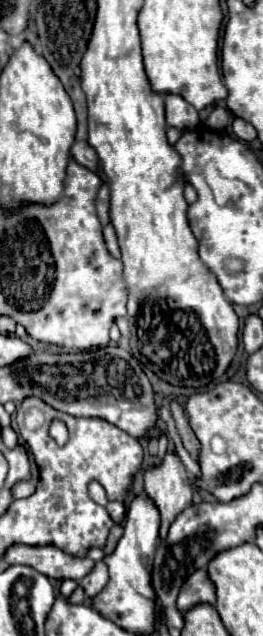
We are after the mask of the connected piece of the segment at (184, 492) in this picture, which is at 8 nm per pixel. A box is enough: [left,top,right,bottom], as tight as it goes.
[145,453,193,537]

